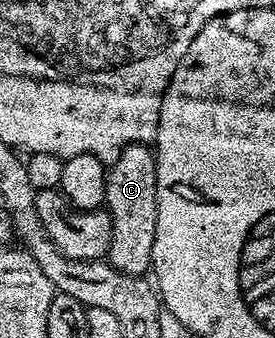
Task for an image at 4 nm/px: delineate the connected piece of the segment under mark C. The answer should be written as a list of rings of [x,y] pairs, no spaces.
[[[148,144],[128,145],[108,166],[105,178],[104,208],[111,219],[111,247],[107,254],[110,265],[132,277],[145,277],[150,272],[153,260],[151,247],[155,243],[155,219],[157,218],[157,155]]]

